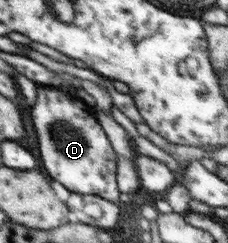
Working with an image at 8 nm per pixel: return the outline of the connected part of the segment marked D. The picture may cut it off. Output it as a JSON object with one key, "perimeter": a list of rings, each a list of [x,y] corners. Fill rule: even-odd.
{"perimeter":[[[37,87],[37,103],[31,107],[31,121],[39,139],[39,151],[45,171],[73,193],[98,195],[118,203],[116,151],[98,122],[94,110],[76,95],[67,99],[63,93]]]}

